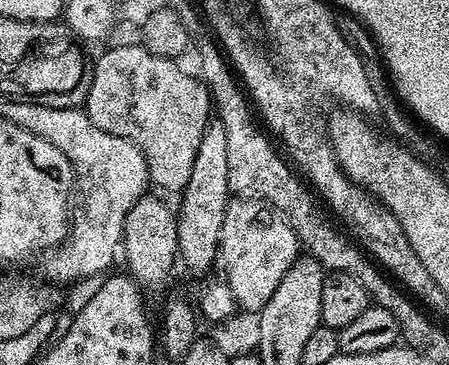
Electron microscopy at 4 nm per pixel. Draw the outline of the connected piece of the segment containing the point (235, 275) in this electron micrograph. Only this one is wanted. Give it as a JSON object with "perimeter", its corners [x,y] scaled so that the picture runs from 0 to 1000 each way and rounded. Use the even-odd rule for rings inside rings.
{"perimeter":[[[519,540],[503,570],[503,603],[494,603],[490,636],[486,718],[499,726],[497,770],[508,775],[512,800],[521,811],[528,841],[537,852],[561,849],[575,855],[610,811],[610,789],[619,789],[621,770],[641,737],[659,721],[673,677],[659,660],[659,641],[646,625],[635,597],[608,581],[595,562],[557,542]]]}

